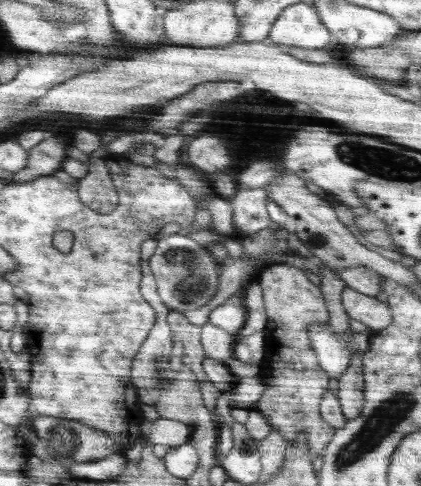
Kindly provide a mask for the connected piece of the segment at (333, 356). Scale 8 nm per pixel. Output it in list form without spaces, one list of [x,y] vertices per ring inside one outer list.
[[[315,322],[311,327],[313,348],[320,366],[330,376],[337,378],[349,367],[355,353],[363,354],[370,348],[371,334],[354,332],[336,334],[327,323]]]

